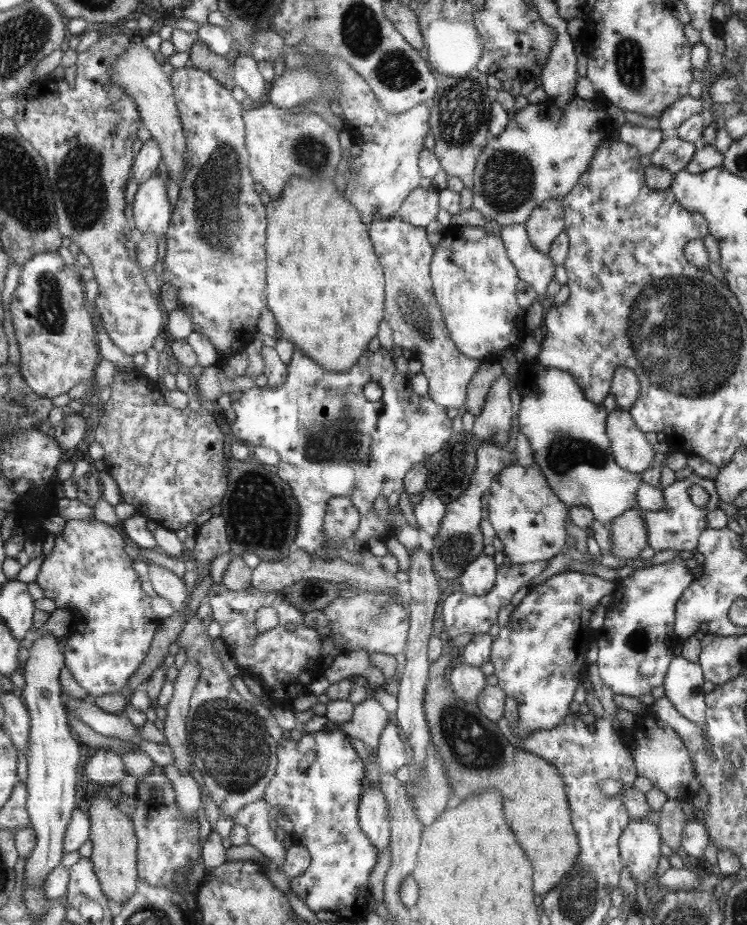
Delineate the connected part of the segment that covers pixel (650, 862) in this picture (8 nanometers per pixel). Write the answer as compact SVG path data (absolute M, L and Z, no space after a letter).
M647 816L644 819L632 819L630 828L625 829L626 832L622 831L622 860L630 870L632 878L645 884L658 869L662 846L661 828L655 823L653 816Z

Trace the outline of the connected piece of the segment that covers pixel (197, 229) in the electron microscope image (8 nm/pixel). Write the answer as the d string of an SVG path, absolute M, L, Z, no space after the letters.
M191 66L175 69L172 73L173 85L177 92L178 108L181 109L182 124L185 129L185 136L188 139L188 155L184 179L180 182L180 192L178 201L172 212L172 224L169 228L168 234L165 236L168 250L165 259L163 260L163 272L166 283L175 286L178 289L178 307L186 313L190 313L192 317L192 328L198 334L204 334L214 345L217 351L218 360L216 364L222 370L228 365L228 360L232 356L240 353L242 348L246 348L252 338L255 338L255 333L258 330L258 323L264 311L266 310L266 250L268 244L266 243L266 212L264 206L258 204L260 196L254 188L254 180L250 176L248 170L248 145L244 144L244 121L242 120L242 104L236 102L230 94L231 90L226 89L222 84L218 83L216 79L210 76L210 73L202 71L202 69L194 69Z

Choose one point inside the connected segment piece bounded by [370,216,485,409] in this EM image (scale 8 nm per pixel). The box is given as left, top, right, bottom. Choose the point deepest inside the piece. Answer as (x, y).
(418, 324)

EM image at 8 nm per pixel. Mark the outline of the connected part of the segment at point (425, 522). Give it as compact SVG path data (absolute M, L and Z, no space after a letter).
M426 489L423 494L414 498L414 514L417 515L418 528L426 531L430 537L434 538L438 531L440 531L440 525L442 525L442 519L447 510L447 505L432 492L432 490Z

